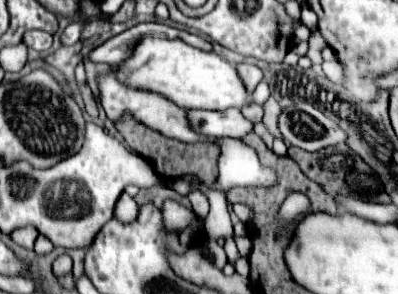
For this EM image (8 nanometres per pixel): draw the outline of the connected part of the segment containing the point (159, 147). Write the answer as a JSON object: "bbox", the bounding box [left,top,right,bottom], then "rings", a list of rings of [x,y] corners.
{"bbox":[116,113,220,185],"rings":[[[124,113],[116,123],[116,129],[124,137],[126,145],[142,155],[146,161],[152,163],[154,171],[164,177],[164,179],[180,179],[182,175],[192,175],[198,177],[202,183],[212,185],[218,177],[218,157],[220,157],[220,147],[216,143],[182,143],[178,139],[170,139],[140,121],[136,121],[130,113]]]}

